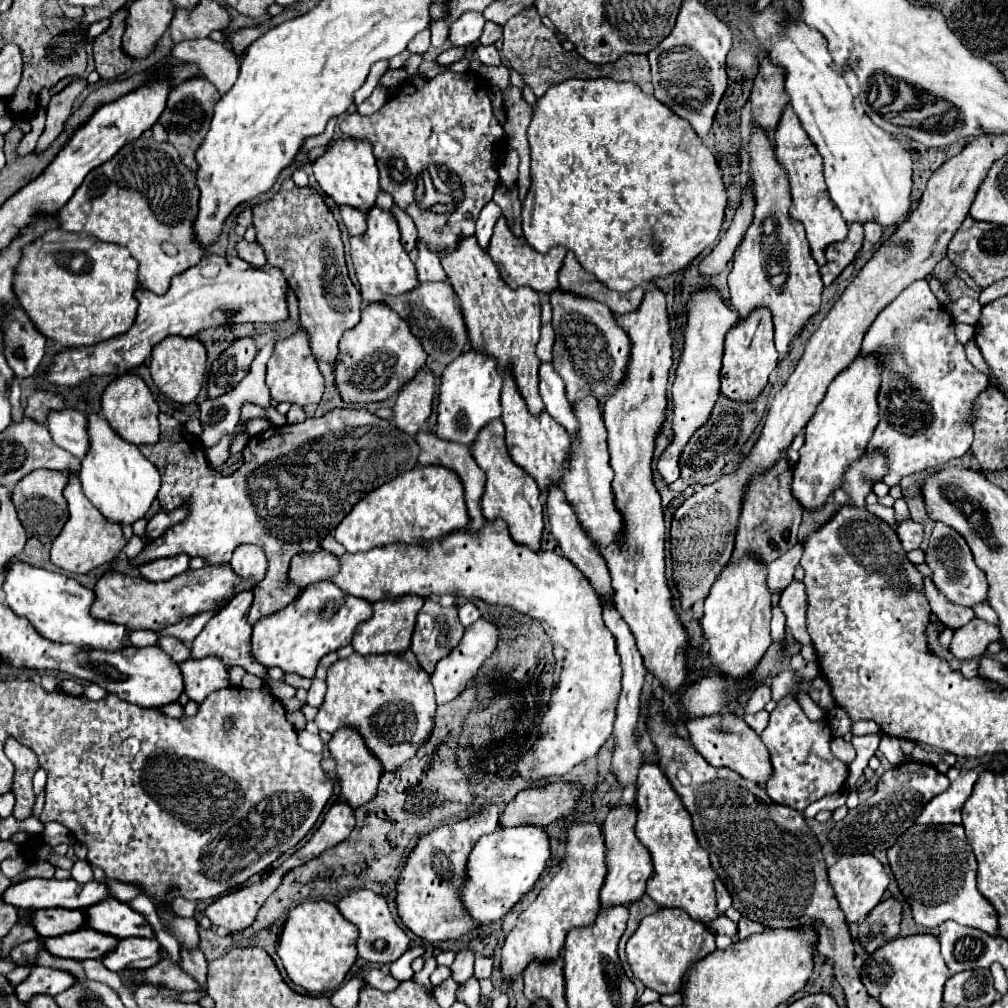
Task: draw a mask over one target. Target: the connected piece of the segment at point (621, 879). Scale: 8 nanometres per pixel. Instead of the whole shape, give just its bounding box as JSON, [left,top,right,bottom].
[600,804,652,910]

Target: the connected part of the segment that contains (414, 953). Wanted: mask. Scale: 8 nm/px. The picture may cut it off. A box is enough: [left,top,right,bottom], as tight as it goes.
[390,946,424,982]

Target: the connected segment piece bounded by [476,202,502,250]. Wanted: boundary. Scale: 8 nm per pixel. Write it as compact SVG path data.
M488 202L488 204L482 208L482 212L480 212L478 220L476 220L476 238L478 238L478 244L480 244L484 250L488 248L488 242L490 242L490 238L492 238L492 228L494 228L494 224L496 224L496 220L498 220L500 214L502 214L500 208L498 208L494 202Z

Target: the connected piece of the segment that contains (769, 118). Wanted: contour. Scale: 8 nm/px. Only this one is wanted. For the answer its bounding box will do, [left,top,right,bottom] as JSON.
[750,60,788,132]

